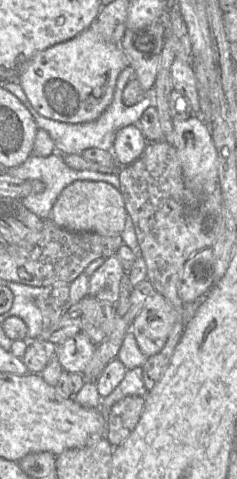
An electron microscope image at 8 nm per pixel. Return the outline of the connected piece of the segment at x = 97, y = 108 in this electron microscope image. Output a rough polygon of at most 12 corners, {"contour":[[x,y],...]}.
{"contour":[[92,27],[32,57],[18,82],[34,109],[97,119],[128,65]]}

